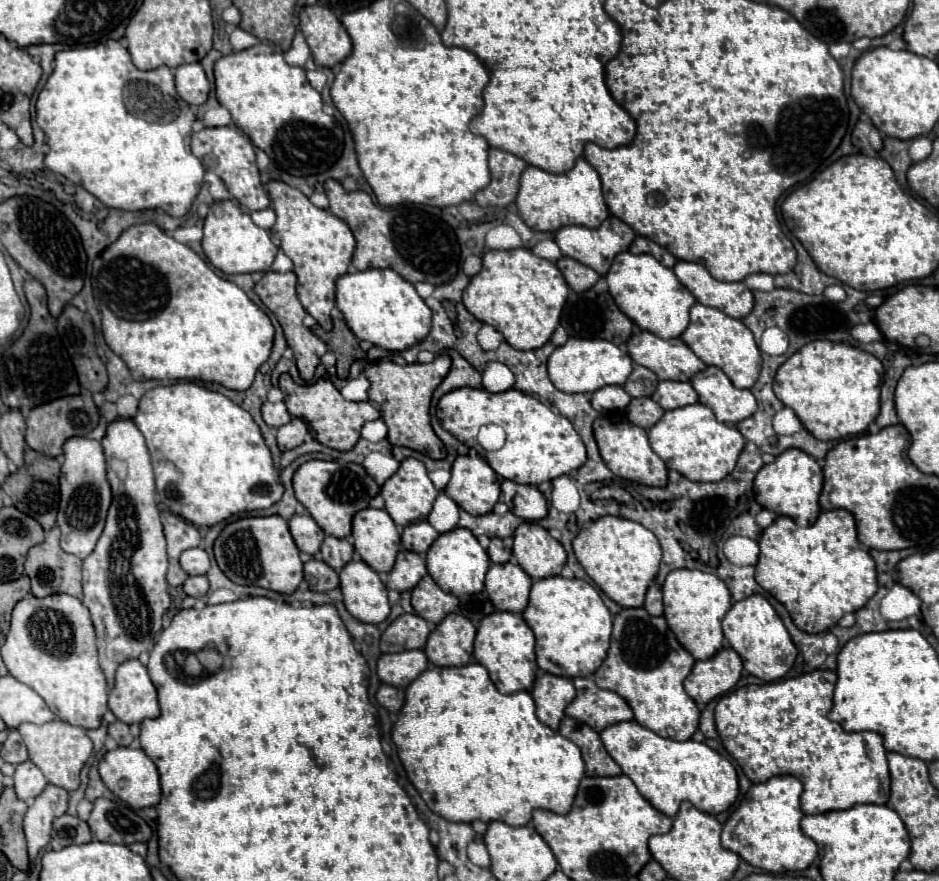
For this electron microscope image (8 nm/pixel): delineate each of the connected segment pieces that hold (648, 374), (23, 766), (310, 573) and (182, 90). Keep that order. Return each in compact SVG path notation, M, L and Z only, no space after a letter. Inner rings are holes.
M634 365L632 375L624 383L624 389L628 391L630 397L650 397L652 391L656 391L656 387L658 387L658 377L642 365Z
M24 761L16 765L14 789L22 801L32 801L36 795L40 795L40 791L44 791L46 785L48 781L44 779L42 771L32 761Z
M318 559L304 563L304 579L308 581L312 591L332 591L340 587L338 573L332 567L328 567L324 561L318 561Z
M186 63L176 67L174 77L176 77L176 91L186 103L194 107L206 103L210 93L210 83L200 63Z

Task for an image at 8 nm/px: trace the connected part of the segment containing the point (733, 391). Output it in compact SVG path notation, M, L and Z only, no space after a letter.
M706 367L690 379L702 405L708 405L722 423L738 423L756 413L752 391L732 385L720 367Z

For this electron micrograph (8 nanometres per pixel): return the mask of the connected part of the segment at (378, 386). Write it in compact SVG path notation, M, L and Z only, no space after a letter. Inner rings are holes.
M442 353L428 365L422 365L422 363L398 365L394 361L382 359L382 361L372 361L364 367L364 375L370 381L368 399L380 407L382 417L388 425L388 441L392 445L402 445L402 447L420 451L428 455L430 459L446 457L446 447L436 437L430 425L430 399L432 399L434 389L442 383L444 375L448 375L450 365L452 365L450 357Z

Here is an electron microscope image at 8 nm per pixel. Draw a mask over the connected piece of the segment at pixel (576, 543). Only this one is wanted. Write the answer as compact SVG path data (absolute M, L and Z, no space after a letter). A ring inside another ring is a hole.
M600 517L584 527L572 541L576 559L594 583L620 607L642 607L648 585L658 573L662 549L656 535L644 525L622 517Z

